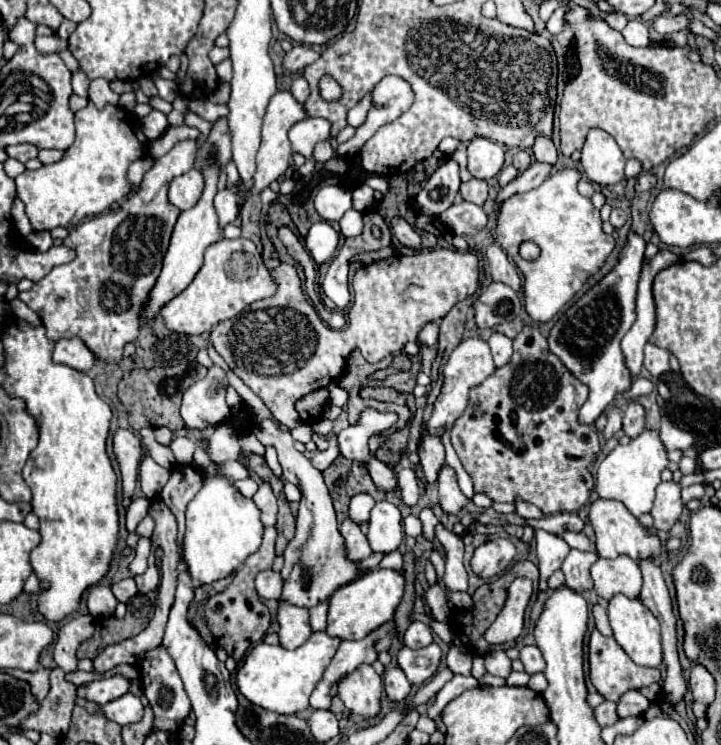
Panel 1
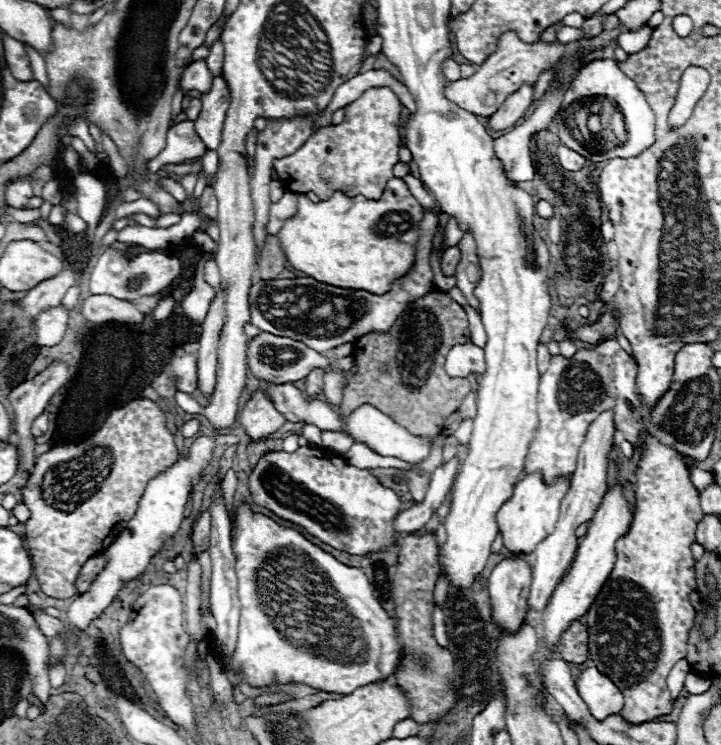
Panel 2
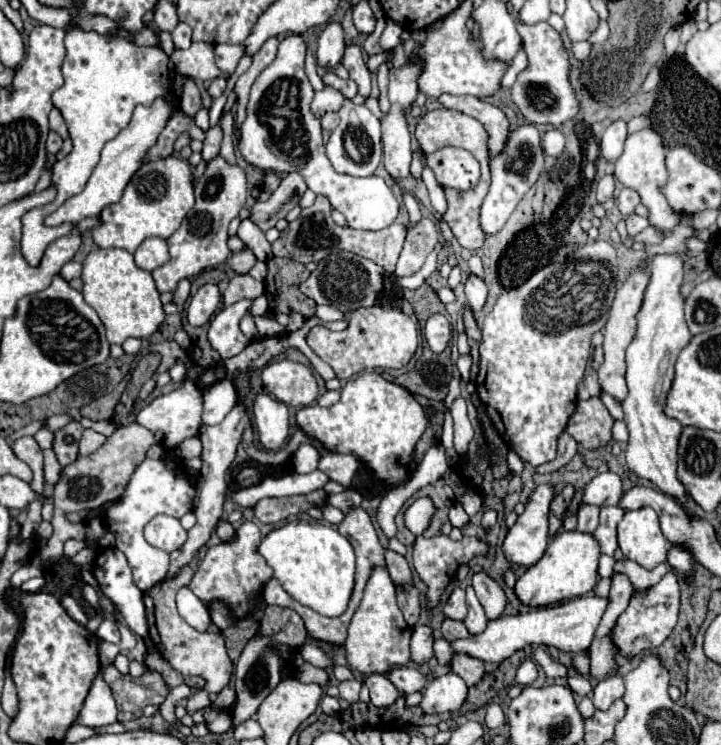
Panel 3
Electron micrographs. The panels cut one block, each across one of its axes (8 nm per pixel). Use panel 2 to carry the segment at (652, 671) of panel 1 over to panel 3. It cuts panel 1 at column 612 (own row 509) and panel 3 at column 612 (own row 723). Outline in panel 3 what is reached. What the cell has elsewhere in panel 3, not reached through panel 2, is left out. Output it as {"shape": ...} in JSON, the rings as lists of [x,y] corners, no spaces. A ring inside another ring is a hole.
{"shape":[[[668,572],[656,586],[648,588],[646,594],[634,592],[630,598],[630,606],[620,614],[620,618],[616,620],[616,626],[610,632],[610,640],[616,646],[616,654],[632,660],[644,650],[658,648],[676,626],[678,612],[680,612],[680,588],[672,572]]]}

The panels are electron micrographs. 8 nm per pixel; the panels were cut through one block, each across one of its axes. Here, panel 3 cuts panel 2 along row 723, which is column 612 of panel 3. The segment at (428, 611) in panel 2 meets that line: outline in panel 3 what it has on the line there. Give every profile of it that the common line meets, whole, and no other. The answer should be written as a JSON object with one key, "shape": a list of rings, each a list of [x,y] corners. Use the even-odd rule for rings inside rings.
{"shape":[[[600,396],[580,400],[572,418],[568,420],[566,432],[586,450],[596,450],[612,440],[614,418],[600,400]]]}

